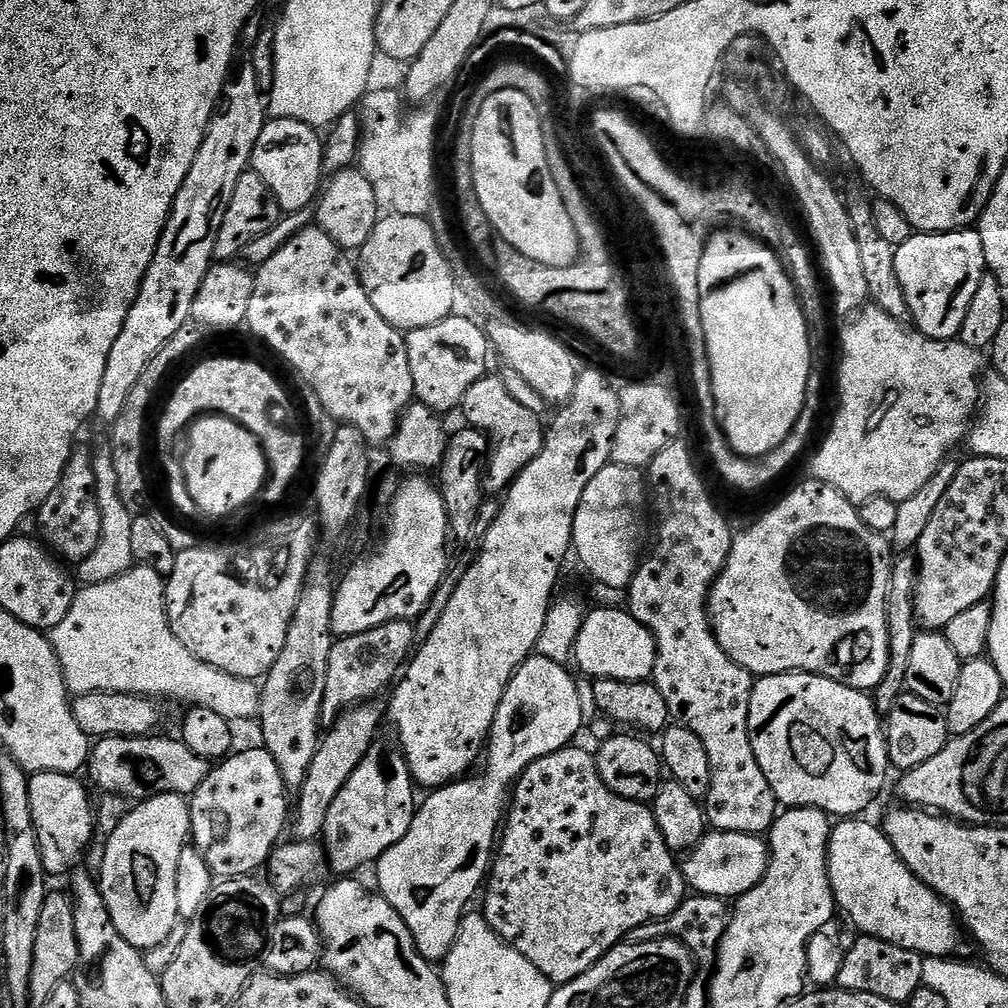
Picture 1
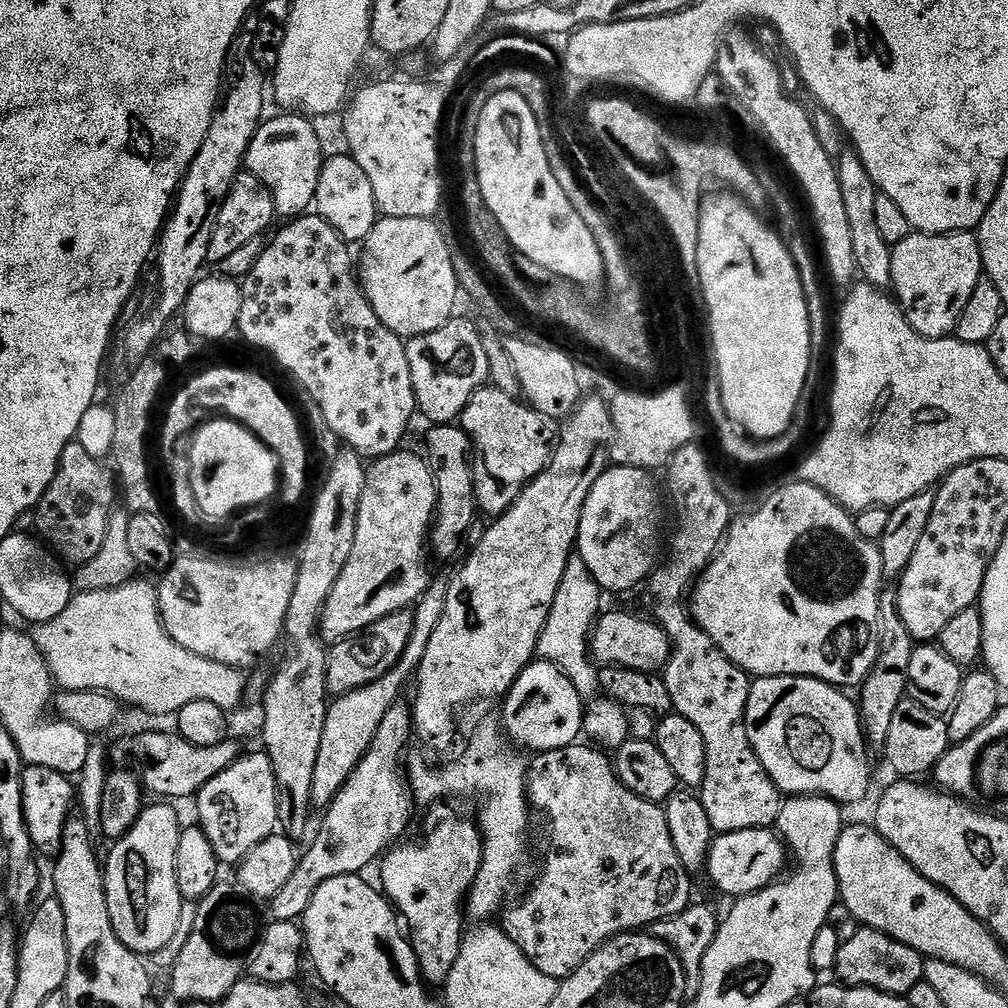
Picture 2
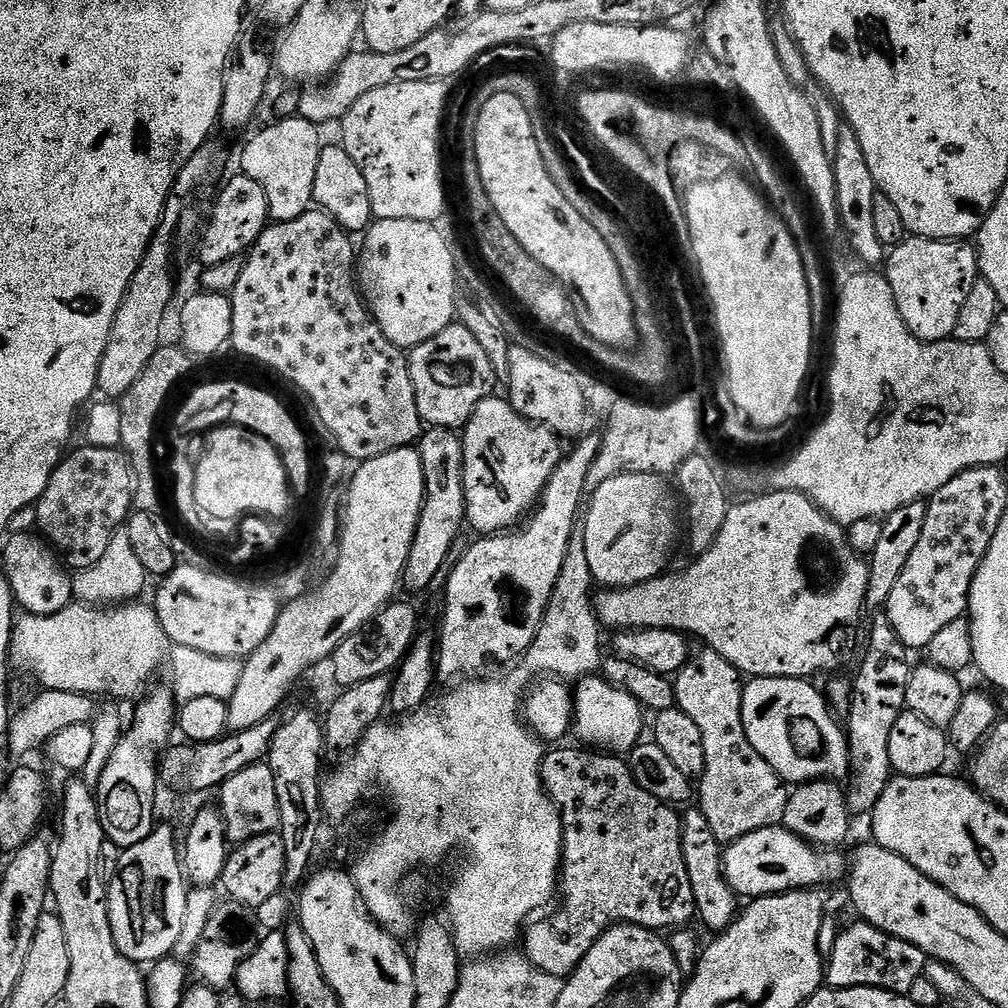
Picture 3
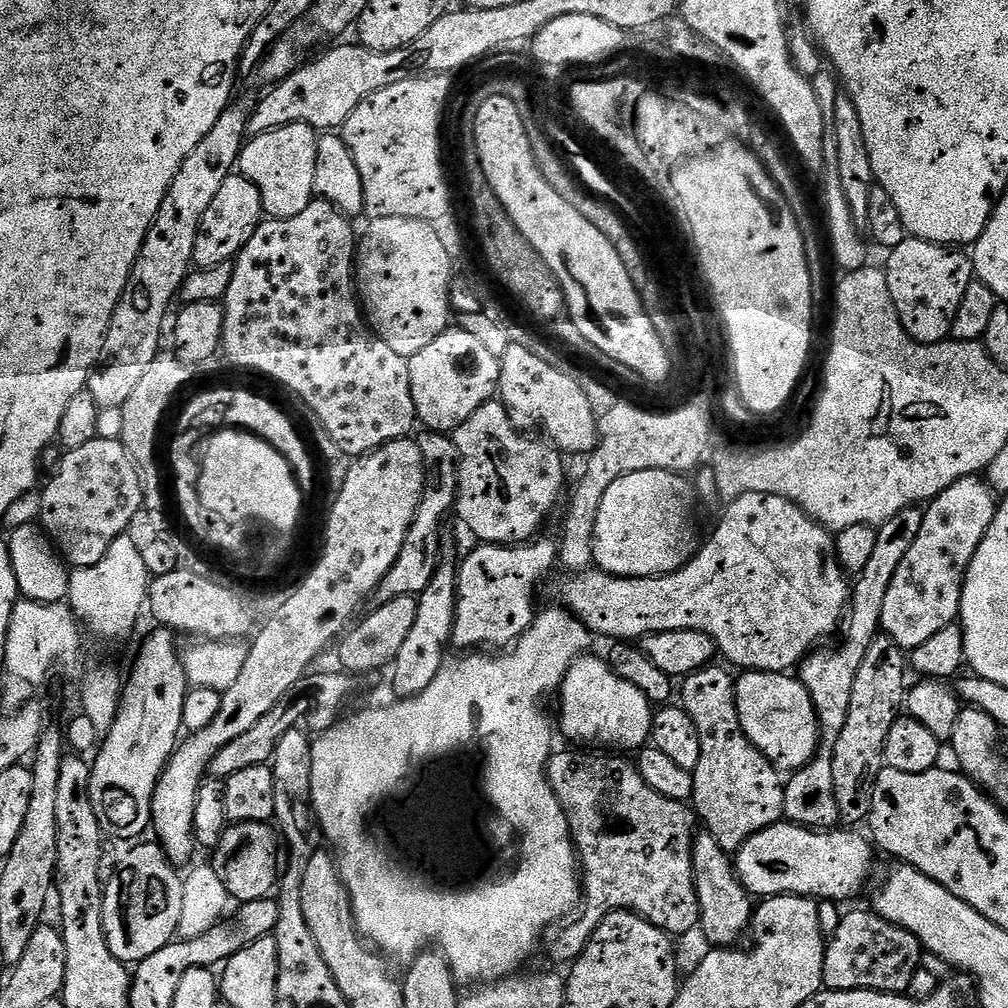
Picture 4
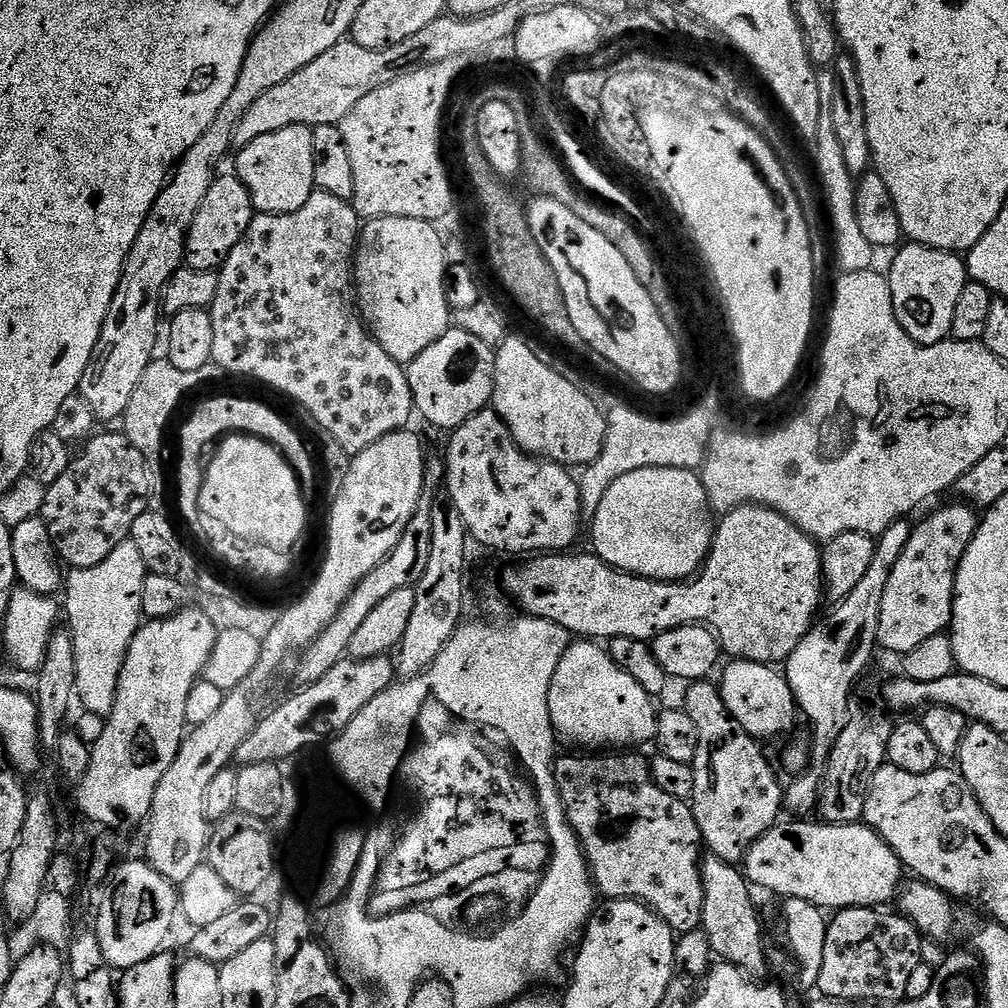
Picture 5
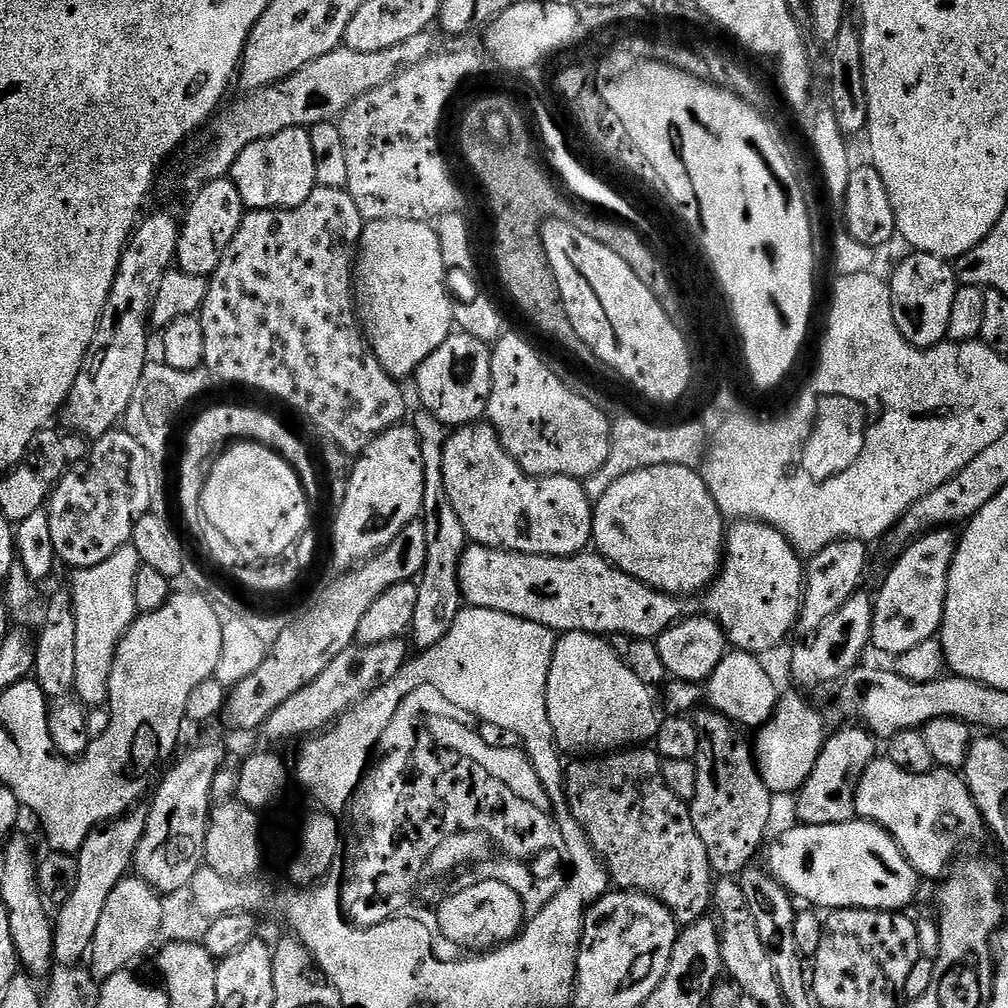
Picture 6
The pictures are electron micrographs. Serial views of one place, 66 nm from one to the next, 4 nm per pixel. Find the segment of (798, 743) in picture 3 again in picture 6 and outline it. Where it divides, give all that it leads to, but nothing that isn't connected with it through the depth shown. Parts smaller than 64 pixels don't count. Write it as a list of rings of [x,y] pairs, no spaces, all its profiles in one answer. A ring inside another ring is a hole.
[[[725,652],[722,662],[718,662],[714,674],[708,677],[703,685],[704,696],[708,699],[707,707],[711,711],[720,712],[745,729],[756,730],[766,723],[776,712],[778,691],[776,692],[776,684],[772,681],[771,674],[764,669],[764,664],[760,660],[763,659],[759,655],[750,652]]]

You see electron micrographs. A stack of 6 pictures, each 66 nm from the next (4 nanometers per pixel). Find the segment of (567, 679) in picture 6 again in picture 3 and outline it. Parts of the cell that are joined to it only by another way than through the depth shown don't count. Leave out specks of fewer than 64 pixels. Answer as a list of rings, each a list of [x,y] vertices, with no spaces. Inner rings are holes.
[[[588,674],[574,688],[572,728],[581,745],[605,754],[627,754],[641,743],[640,731],[644,728],[645,709],[626,690],[614,686],[603,675]]]

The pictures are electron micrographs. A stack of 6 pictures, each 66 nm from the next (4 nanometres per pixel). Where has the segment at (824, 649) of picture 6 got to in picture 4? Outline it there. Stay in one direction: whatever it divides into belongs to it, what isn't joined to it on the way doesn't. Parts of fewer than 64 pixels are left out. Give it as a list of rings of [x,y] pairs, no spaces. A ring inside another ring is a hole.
[[[913,506],[894,514],[894,518],[876,528],[878,546],[874,546],[870,562],[866,562],[866,566],[855,577],[850,588],[850,607],[846,612],[848,629],[844,632],[844,641],[837,648],[828,648],[825,652],[809,652],[799,665],[798,679],[806,686],[816,707],[821,738],[815,758],[806,766],[795,769],[789,775],[792,777],[787,777],[784,786],[784,820],[789,824],[798,824],[801,828],[813,830],[832,830],[841,823],[838,800],[834,798],[834,746],[850,714],[850,693],[854,690],[854,674],[858,674],[858,666],[862,666],[862,658],[866,658],[870,642],[874,642],[874,638],[881,631],[882,602],[886,602],[886,590],[890,590],[890,582],[894,582],[894,573],[902,563],[902,558],[906,558],[906,550],[910,550],[914,538],[918,538],[918,529],[922,527],[923,517],[923,511]]]

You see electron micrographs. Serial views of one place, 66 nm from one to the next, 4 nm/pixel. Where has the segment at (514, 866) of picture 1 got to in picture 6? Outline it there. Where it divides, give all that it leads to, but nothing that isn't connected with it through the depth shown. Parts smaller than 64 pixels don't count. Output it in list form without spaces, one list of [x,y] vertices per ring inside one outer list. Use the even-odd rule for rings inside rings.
[[[632,746],[627,750],[617,750],[611,754],[600,754],[595,758],[576,758],[572,765],[566,768],[566,791],[568,795],[569,808],[574,818],[584,827],[584,832],[588,835],[588,840],[592,843],[601,861],[606,865],[611,873],[611,883],[617,889],[630,892],[645,892],[647,896],[653,896],[656,900],[661,900],[672,912],[672,917],[676,919],[677,925],[687,926],[693,924],[695,920],[705,919],[713,907],[712,890],[714,887],[714,873],[710,866],[710,858],[706,858],[706,846],[702,846],[702,838],[698,838],[698,830],[694,830],[692,821],[692,809],[685,801],[670,790],[670,786],[664,777],[664,765],[659,752],[648,746]]]

